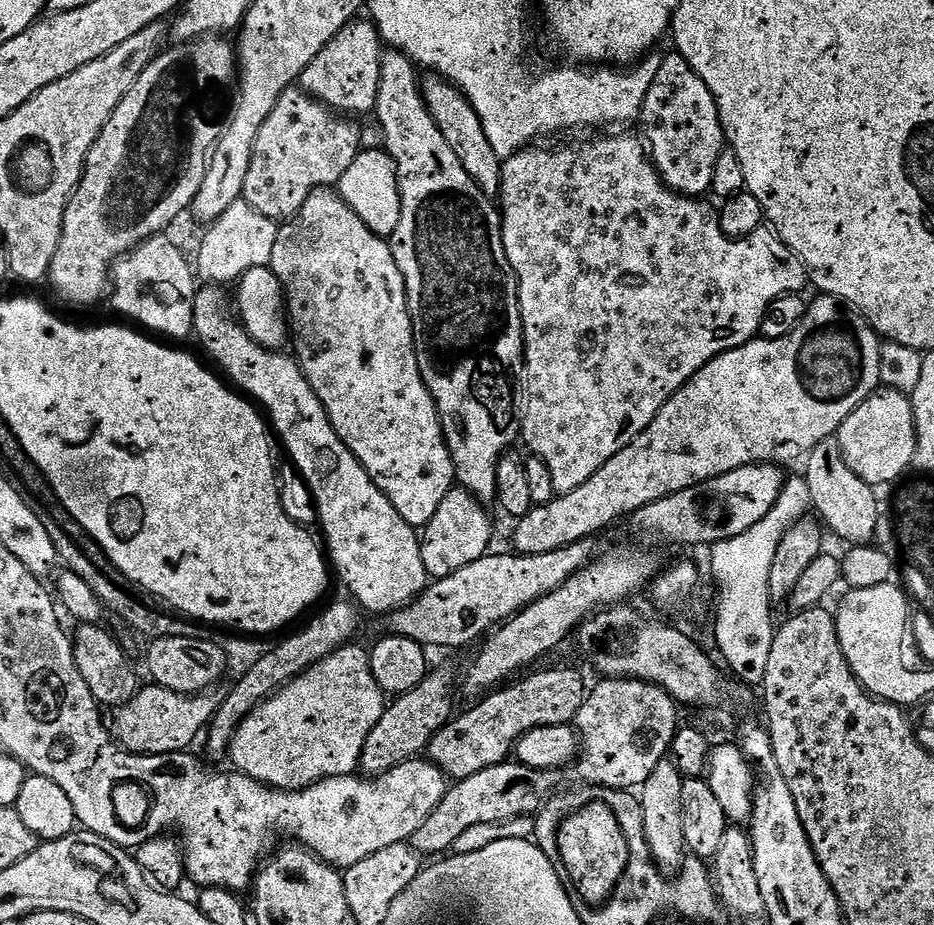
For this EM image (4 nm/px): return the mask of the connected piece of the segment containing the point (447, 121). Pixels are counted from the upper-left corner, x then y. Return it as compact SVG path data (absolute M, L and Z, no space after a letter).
M435 74L423 77L422 91L438 130L442 130L442 138L446 138L446 143L450 145L450 150L454 150L458 162L462 162L462 170L474 178L476 185L488 197L499 197L504 166L500 156L494 154L494 146L490 146L486 139L486 130L482 130L482 122L478 114L474 114L474 106L470 106L468 99L452 83Z

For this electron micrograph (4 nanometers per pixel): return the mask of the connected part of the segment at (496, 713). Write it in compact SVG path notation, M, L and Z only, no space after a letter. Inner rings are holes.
M548 668L545 672L535 672L528 674L533 676L525 675L523 677L525 680L521 684L512 682L499 690L487 693L479 702L473 703L476 705L469 712L464 712L461 716L459 713L455 719L445 724L429 742L426 749L427 759L436 764L444 771L445 776L453 781L465 780L470 778L470 774L478 774L478 770L486 770L490 766L505 763L513 755L516 743L530 730L542 726L571 725L586 695L583 678L572 668Z

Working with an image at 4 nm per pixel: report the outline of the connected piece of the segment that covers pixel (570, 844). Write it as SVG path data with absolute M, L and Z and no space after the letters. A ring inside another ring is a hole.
M592 802L570 815L560 827L558 846L568 879L578 892L577 897L594 908L606 904L620 884L629 862L629 844L614 812L602 802Z

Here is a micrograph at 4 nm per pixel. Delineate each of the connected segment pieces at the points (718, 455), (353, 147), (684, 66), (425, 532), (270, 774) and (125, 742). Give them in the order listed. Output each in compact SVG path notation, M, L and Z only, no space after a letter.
M820 294L815 298L817 300L813 304L811 301L805 307L802 322L798 322L798 326L794 326L794 330L790 330L790 334L786 334L782 338L774 338L773 340L763 338L751 340L734 350L723 352L720 356L715 356L709 364L702 366L702 370L698 370L698 374L691 376L671 396L666 402L666 406L662 406L662 410L654 418L654 422L650 422L650 426L646 426L646 430L642 430L642 434L638 434L638 438L634 438L634 442L630 442L630 446L626 446L626 450L618 450L618 454L614 454L614 458L610 458L610 462L606 462L606 466L602 466L602 470L598 470L598 474L594 474L594 478L590 478L590 482L582 482L582 486L578 486L578 490L570 490L569 492L557 495L556 499L548 504L537 504L526 515L519 517L515 521L516 529L512 532L513 546L511 545L511 547L522 556L546 554L550 550L565 548L579 540L595 537L597 535L595 532L600 532L603 528L610 527L615 520L620 520L623 516L624 519L631 517L632 513L638 511L642 506L650 506L650 502L658 502L670 494L678 494L678 490L686 490L690 486L701 484L710 478L718 478L722 474L730 474L730 470L738 470L742 466L750 466L751 464L788 466L791 460L796 460L799 456L800 459L807 457L808 453L814 450L814 446L818 446L818 442L833 439L836 433L840 431L845 418L869 394L881 387L880 375L878 374L878 354L880 353L882 340L859 312L841 304L833 296Z
M303 88L286 89L258 130L244 183L244 201L266 218L277 222L291 220L314 190L339 185L342 174L350 170L350 162L354 162L362 150L362 129L356 124L359 123L333 112L309 96Z
M678 54L671 55L661 59L658 75L650 85L650 94L646 94L638 124L644 127L643 139L664 185L674 189L680 196L704 198L712 190L718 154L722 154L726 147L722 122L716 99L714 94L710 94L706 82L694 74L686 58Z
M453 486L450 494L442 498L434 518L422 530L420 549L422 563L426 566L429 577L433 581L454 574L454 570L462 570L462 566L470 566L478 562L478 558L489 555L492 544L492 520L488 517L489 509L471 496L465 488Z
M356 642L344 645L291 680L268 700L263 700L240 723L234 734L232 745L228 748L231 767L243 776L254 778L269 788L281 788L283 792L297 792L331 776L353 775L360 767L362 746L386 707L386 693L380 689L372 673L369 649L359 648L358 645Z
M152 682L141 687L136 697L115 709L113 720L110 720L110 731L126 752L135 752L138 756L157 756L167 752L187 752L196 739L212 723L214 714L221 702L219 695L212 696L211 691L195 696L178 694L166 690Z

